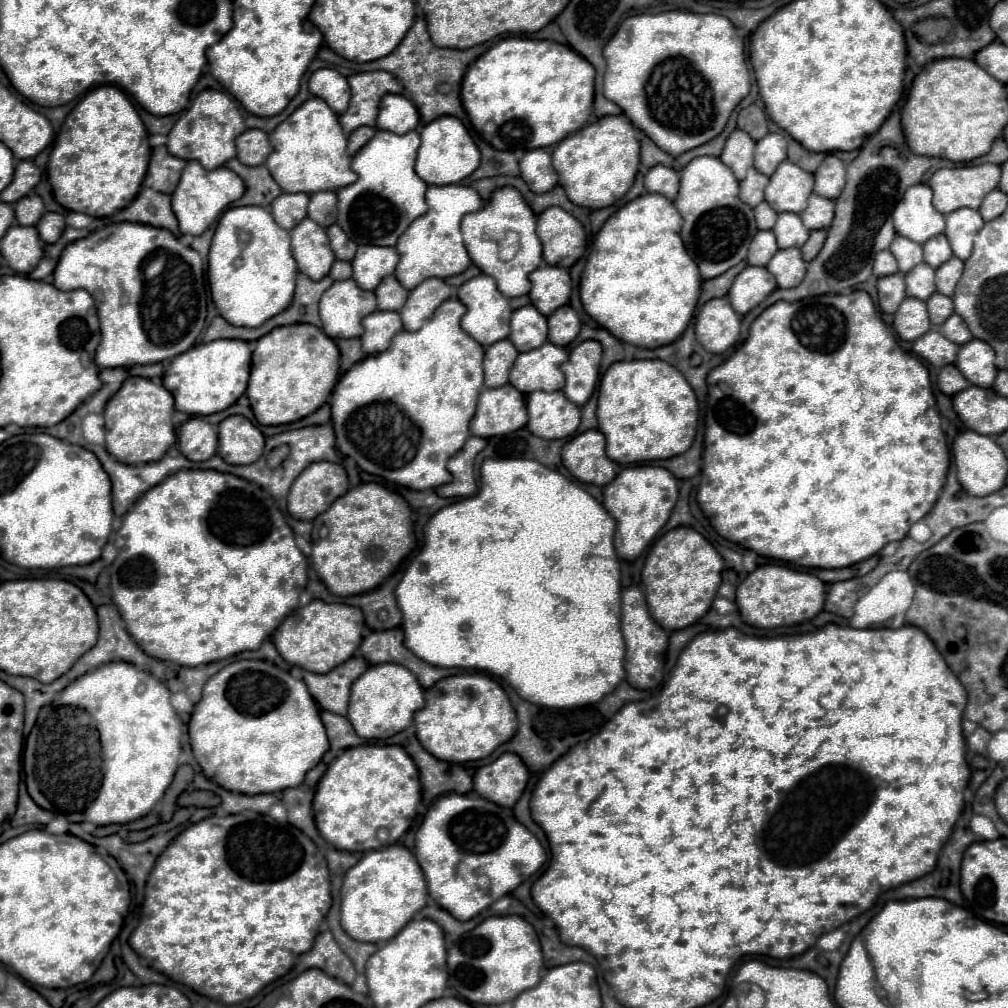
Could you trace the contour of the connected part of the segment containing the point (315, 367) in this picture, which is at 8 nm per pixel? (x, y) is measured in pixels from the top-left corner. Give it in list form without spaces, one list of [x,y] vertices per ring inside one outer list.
[[[309,323],[275,327],[263,335],[253,351],[247,387],[247,397],[257,421],[261,425],[293,423],[319,409],[339,379],[339,357],[335,341],[327,337],[323,329]]]

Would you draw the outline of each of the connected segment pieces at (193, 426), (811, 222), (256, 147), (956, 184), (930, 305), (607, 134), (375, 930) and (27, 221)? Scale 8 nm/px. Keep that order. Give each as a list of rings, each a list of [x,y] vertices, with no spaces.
[[[193,417],[179,427],[177,447],[189,461],[207,461],[217,453],[217,431],[213,425]]]
[[[811,193],[809,207],[801,213],[803,225],[807,229],[827,229],[831,225],[831,219],[835,215],[835,201]]]
[[[247,129],[239,135],[237,143],[237,159],[243,165],[263,165],[267,155],[271,153],[271,145],[267,135],[261,129]]]
[[[991,163],[939,169],[929,179],[935,209],[943,215],[961,207],[977,209],[983,197],[997,189],[999,177],[1001,169]]]
[[[935,293],[935,295],[931,295],[931,299],[927,299],[927,309],[929,309],[931,323],[935,327],[939,327],[953,313],[953,299],[945,297],[941,293]]]
[[[607,115],[585,125],[553,147],[553,167],[567,197],[587,209],[603,209],[617,203],[633,185],[639,167],[639,139],[625,115]]]
[[[403,845],[369,851],[353,865],[341,887],[341,927],[353,939],[379,943],[395,937],[427,903],[427,883],[415,855]]]
[[[27,195],[23,199],[19,199],[15,205],[15,217],[19,225],[35,225],[39,221],[39,217],[45,213],[43,201],[39,195]]]

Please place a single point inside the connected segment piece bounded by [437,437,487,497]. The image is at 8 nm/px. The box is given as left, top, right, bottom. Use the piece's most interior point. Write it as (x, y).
(460, 466)

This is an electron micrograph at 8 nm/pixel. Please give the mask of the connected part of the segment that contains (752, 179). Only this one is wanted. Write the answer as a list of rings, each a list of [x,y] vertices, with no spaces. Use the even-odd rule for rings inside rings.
[[[753,167],[747,171],[747,177],[739,183],[739,199],[743,199],[743,203],[747,203],[749,207],[757,207],[763,201],[763,191],[769,183],[769,177],[755,171]]]

